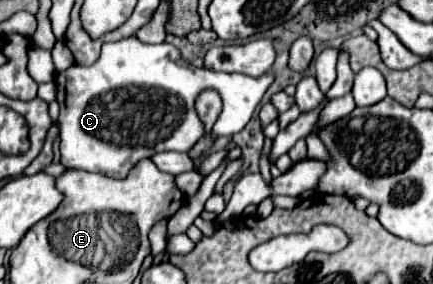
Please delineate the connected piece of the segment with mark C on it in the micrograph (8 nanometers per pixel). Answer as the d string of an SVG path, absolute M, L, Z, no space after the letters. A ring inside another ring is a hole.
M130 36L120 42L106 42L94 64L74 64L58 72L54 82L60 104L60 164L64 168L124 178L138 160L162 150L188 152L206 134L194 106L206 88L216 90L222 98L222 112L214 124L214 134L232 138L250 122L256 106L274 82L274 72L252 78L192 68L172 44L144 44Z

